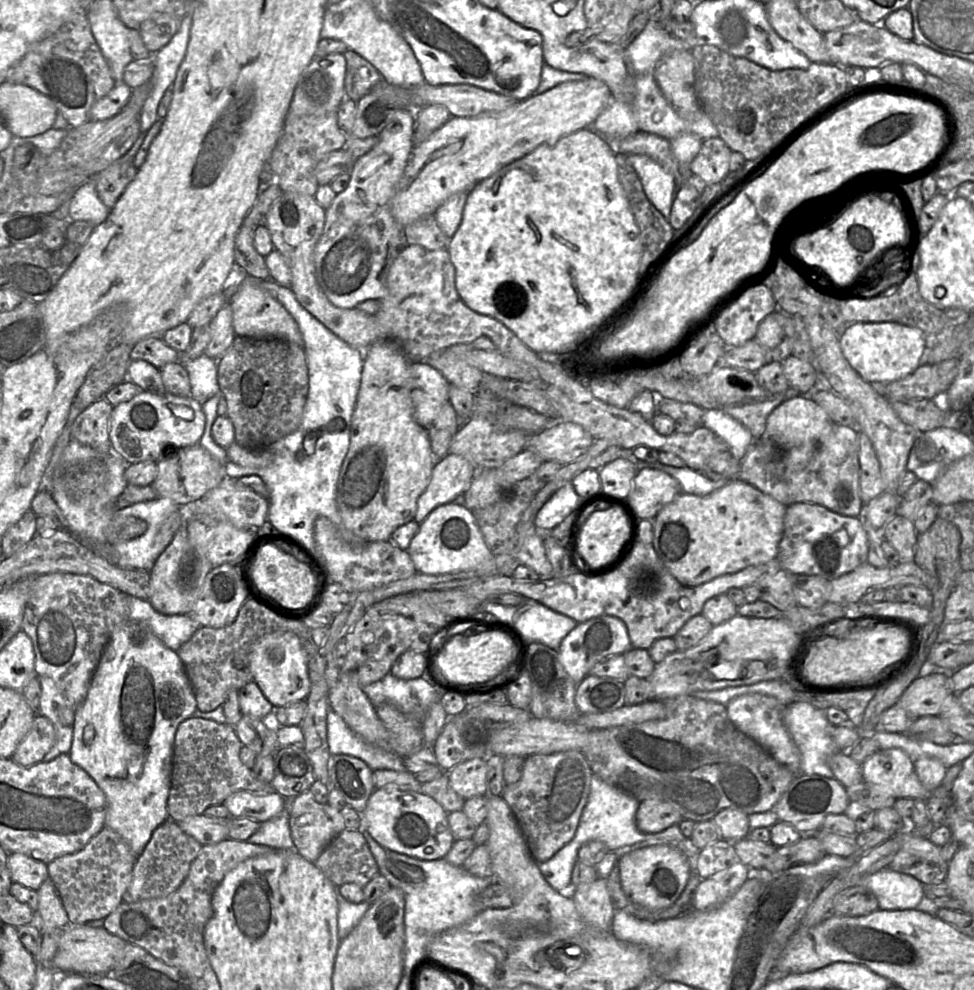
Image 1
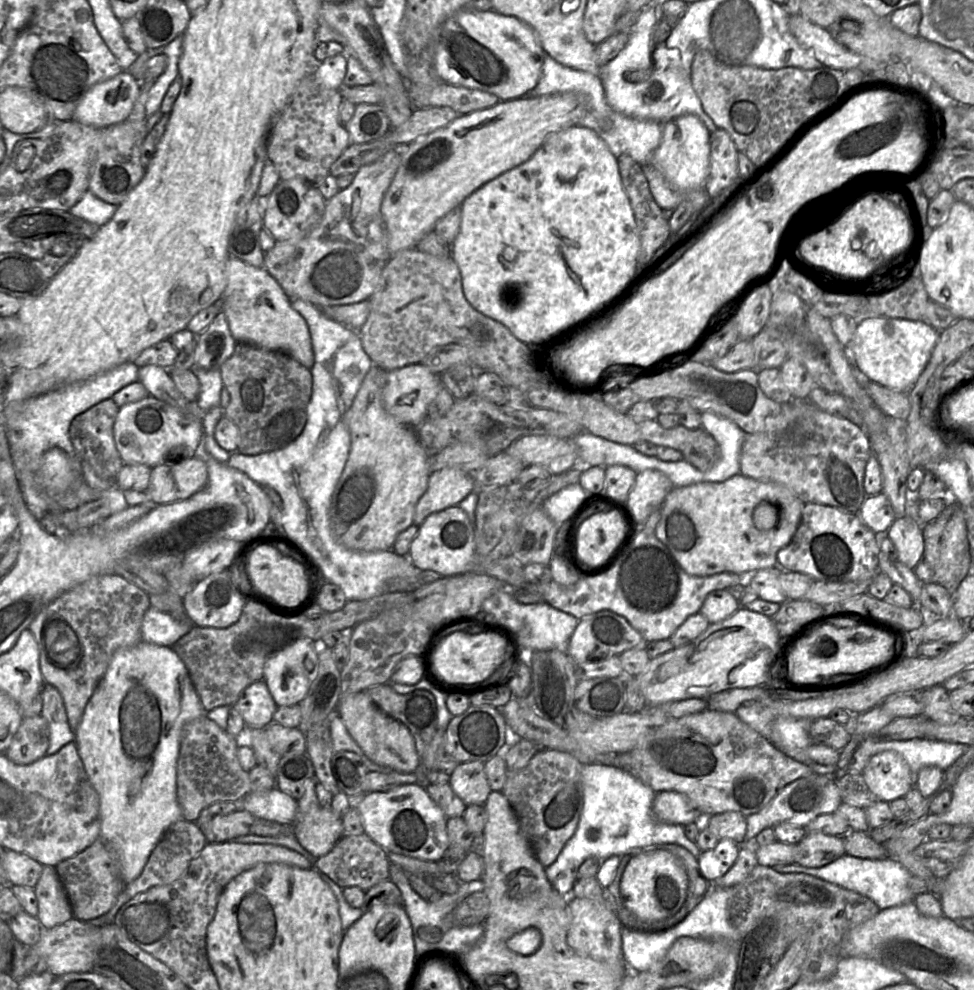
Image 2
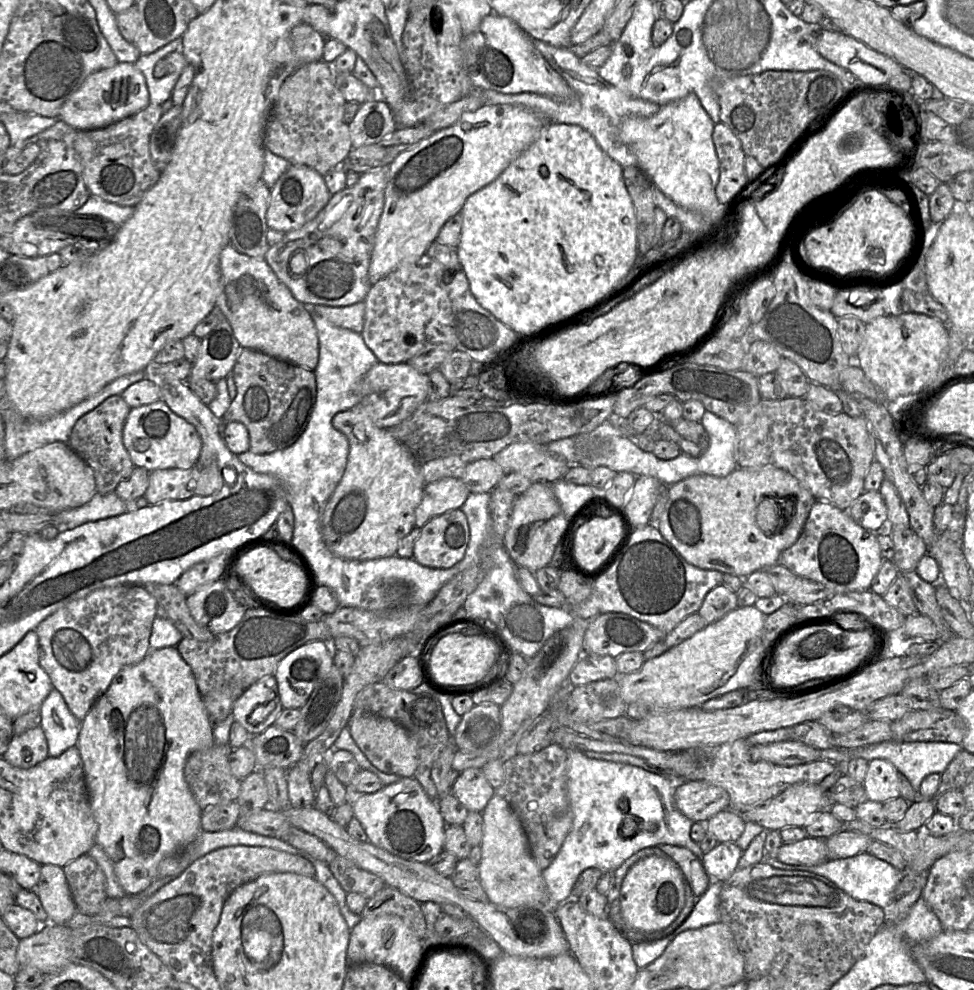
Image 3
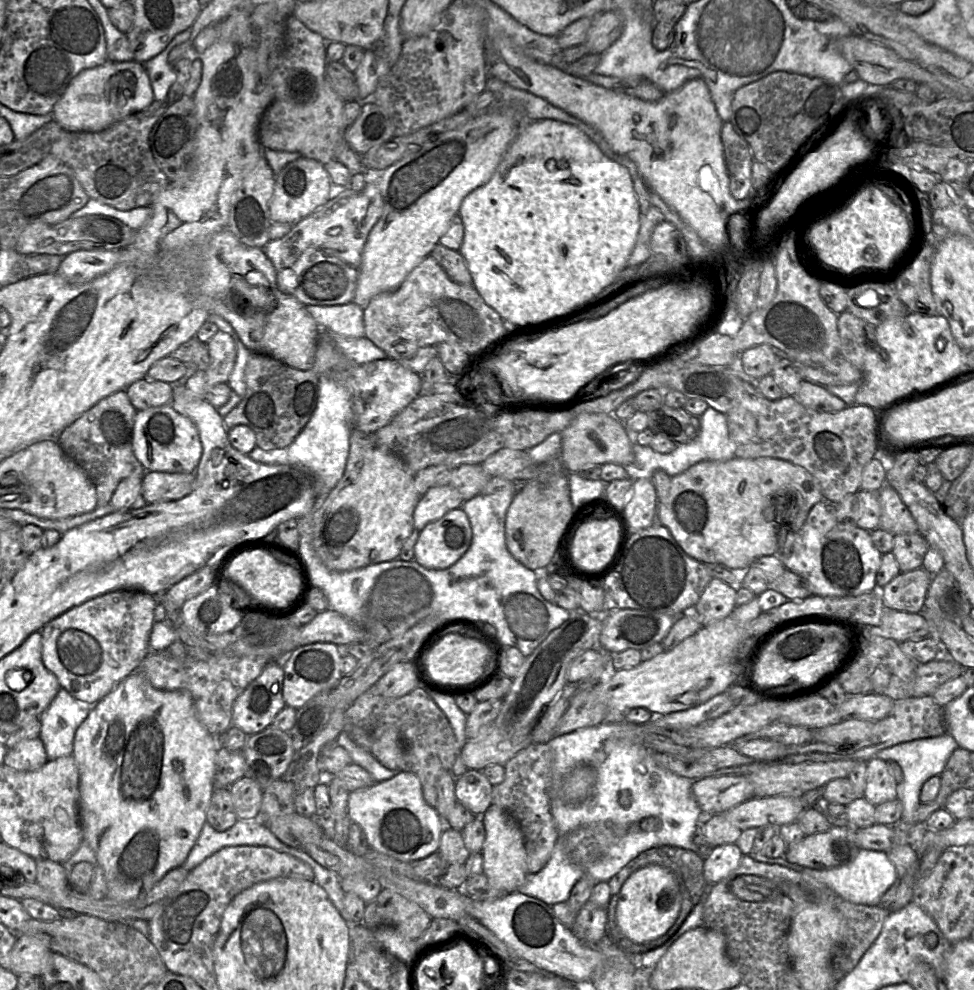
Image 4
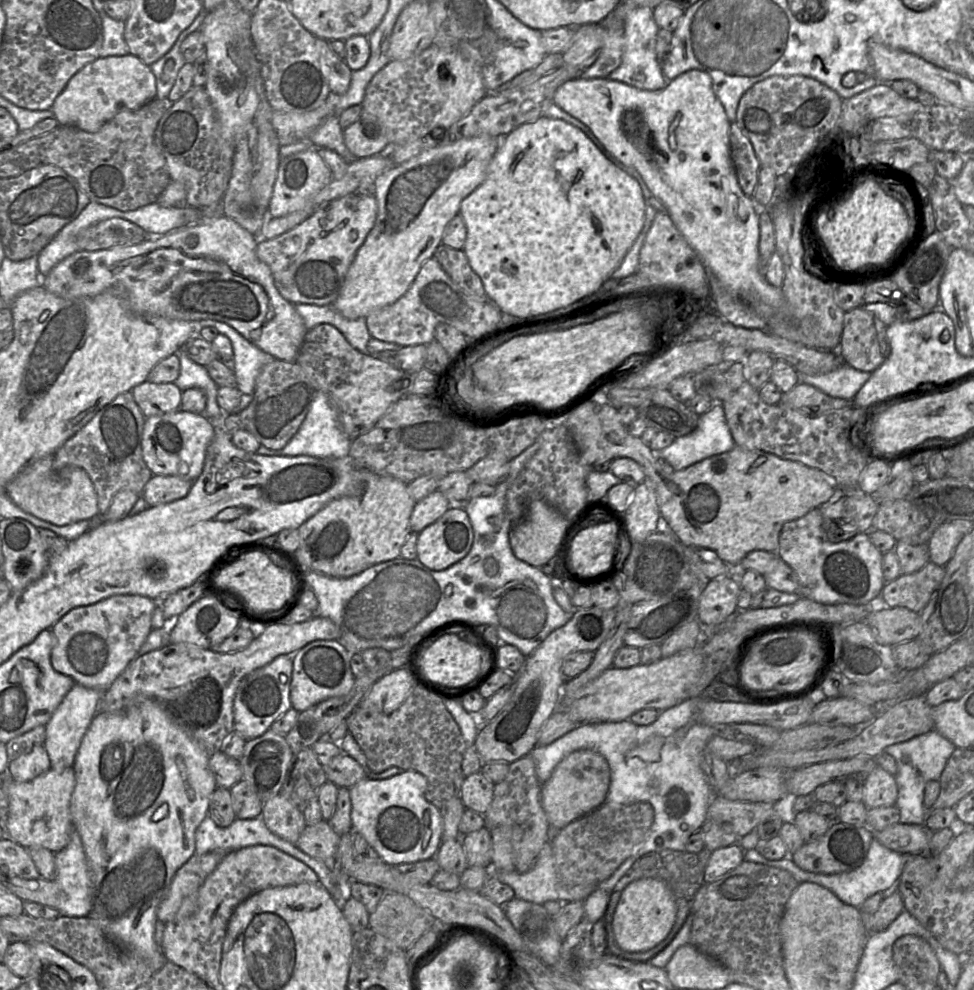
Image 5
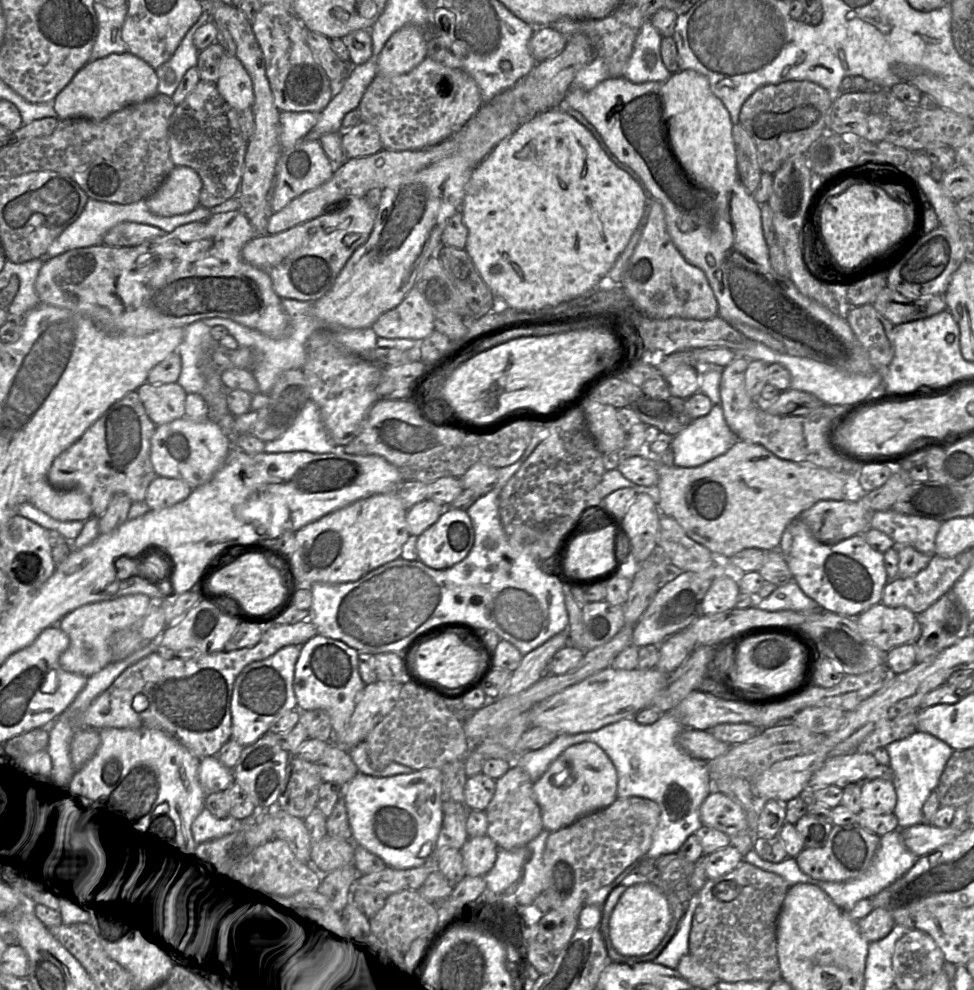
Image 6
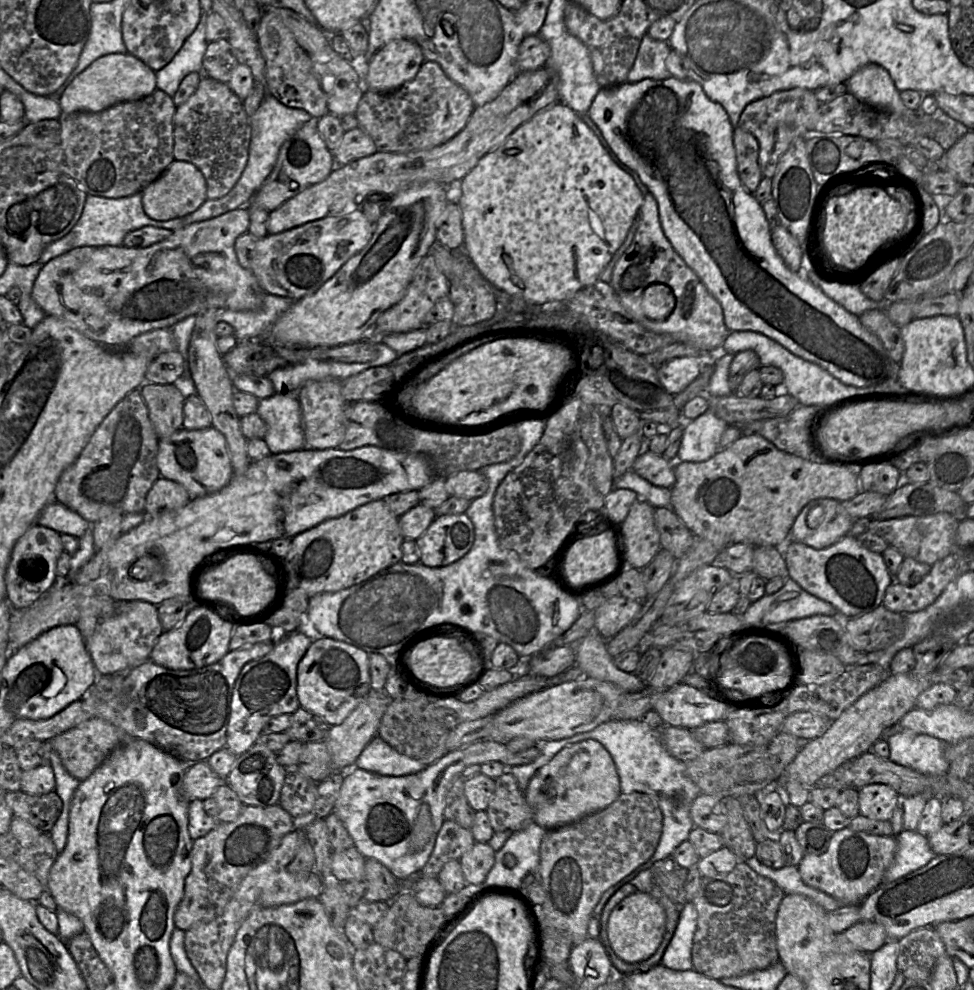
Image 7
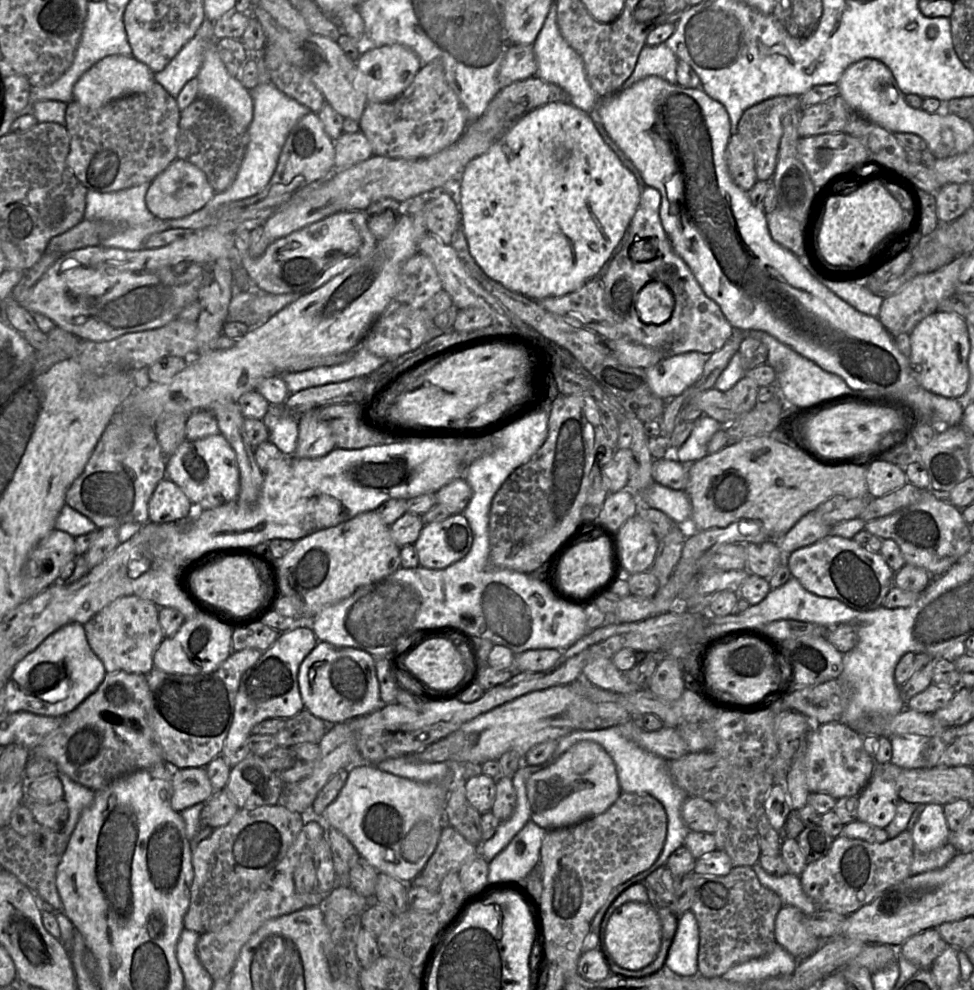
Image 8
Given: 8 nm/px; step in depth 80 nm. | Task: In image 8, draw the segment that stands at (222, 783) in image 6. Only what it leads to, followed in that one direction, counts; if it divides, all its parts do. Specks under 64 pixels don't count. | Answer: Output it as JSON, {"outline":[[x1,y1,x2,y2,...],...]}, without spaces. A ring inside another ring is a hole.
{"outline":[[204,767,174,769,172,786,171,806,179,813,192,805,206,802,214,792]]}

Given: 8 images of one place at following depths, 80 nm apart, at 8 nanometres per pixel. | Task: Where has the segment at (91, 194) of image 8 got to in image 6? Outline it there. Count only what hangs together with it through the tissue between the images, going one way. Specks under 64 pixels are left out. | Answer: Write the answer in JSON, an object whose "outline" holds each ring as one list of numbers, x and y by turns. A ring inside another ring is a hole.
{"outline":[[89,198,79,217,62,231,62,233,51,243,46,253,39,259,47,261,72,249,102,244,103,237,107,231,121,222,128,221,148,224,158,227,167,233,174,231,177,227,183,226,185,224,207,220,210,216,210,209,204,208,202,206,198,206,191,212,185,214,165,217,153,214,149,210,145,200,140,200,130,204,118,204]]}

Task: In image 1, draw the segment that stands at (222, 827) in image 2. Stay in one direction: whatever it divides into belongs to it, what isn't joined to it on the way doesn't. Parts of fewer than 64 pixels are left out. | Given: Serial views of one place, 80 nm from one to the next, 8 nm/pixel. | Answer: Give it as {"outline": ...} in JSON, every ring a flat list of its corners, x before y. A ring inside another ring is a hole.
{"outline":[[196,815,177,823,186,834,195,838,202,846,216,844,228,839,229,818]]}

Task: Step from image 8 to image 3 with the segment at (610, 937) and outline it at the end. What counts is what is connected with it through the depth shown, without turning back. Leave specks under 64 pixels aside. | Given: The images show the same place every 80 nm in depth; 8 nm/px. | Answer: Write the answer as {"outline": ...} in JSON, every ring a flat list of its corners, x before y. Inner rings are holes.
{"outline":[[649,856,637,861,625,875,620,890,621,916,635,931,653,933,667,928,684,906,684,877,670,859]]}

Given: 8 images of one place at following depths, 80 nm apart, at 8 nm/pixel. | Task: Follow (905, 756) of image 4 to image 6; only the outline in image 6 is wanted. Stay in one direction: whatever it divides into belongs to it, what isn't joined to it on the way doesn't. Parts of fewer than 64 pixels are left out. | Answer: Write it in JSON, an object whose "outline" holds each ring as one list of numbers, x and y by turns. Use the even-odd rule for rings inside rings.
{"outline":[[918,730,904,739,891,742,886,749,894,771,893,784,897,794,894,814,898,827,903,829,920,824,923,821,922,807,930,793,938,787,946,763,955,750,934,735]]}

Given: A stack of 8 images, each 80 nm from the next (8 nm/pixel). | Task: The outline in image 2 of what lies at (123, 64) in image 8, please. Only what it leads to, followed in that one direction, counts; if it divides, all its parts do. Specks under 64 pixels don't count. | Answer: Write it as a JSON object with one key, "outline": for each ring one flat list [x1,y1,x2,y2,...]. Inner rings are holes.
{"outline":[[129,71,95,84,77,106,73,121,106,128,125,121,140,94,141,83]]}

